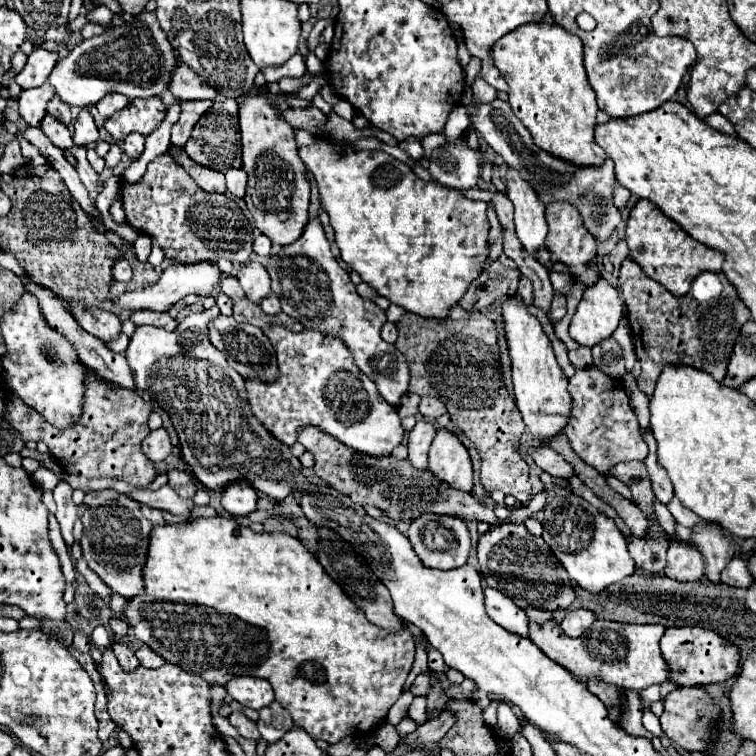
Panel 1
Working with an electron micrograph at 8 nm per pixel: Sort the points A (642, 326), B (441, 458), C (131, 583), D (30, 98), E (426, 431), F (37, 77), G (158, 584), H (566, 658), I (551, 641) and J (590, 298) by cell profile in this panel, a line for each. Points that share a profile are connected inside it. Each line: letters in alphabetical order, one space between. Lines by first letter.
A
B
C
D
E
F
G
H I
J

